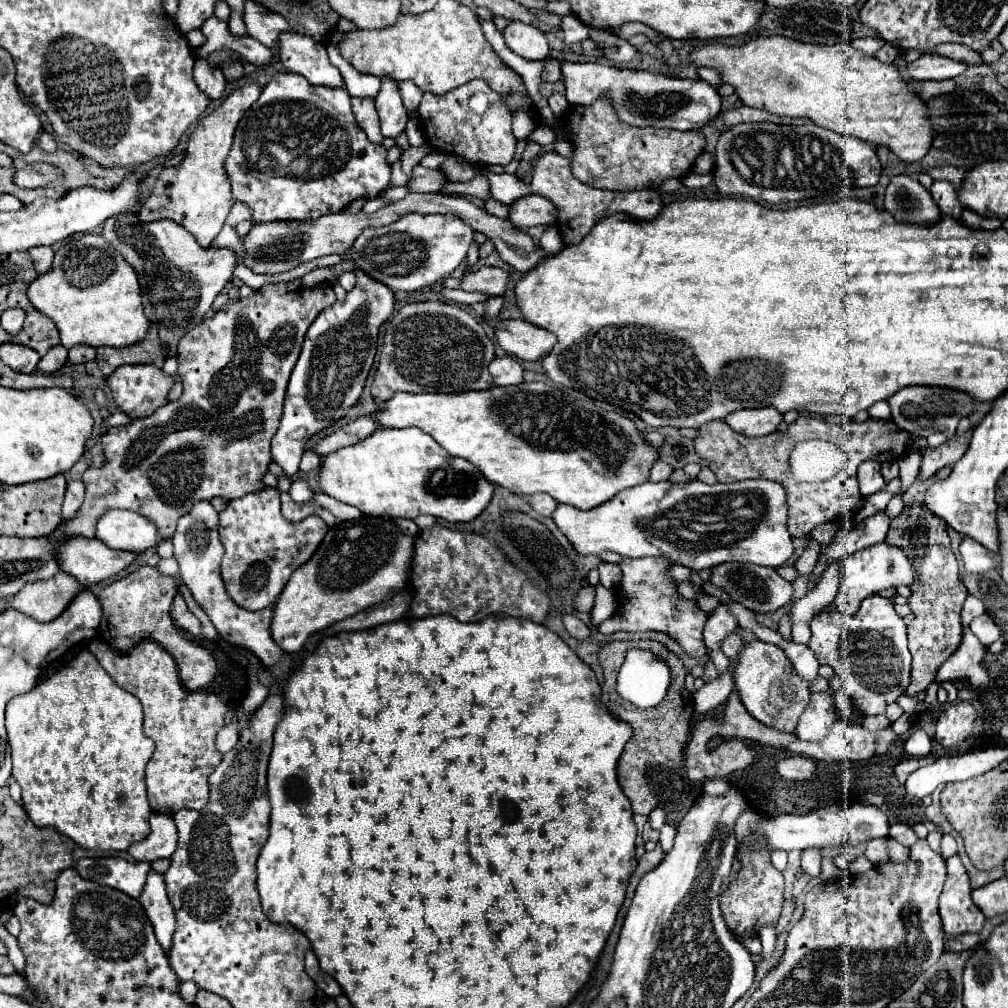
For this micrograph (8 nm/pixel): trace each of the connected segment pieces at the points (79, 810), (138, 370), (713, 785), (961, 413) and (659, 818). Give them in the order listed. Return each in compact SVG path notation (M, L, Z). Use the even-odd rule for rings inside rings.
M81 650L67 666L63 666L59 672L55 672L49 680L43 680L41 684L37 684L27 694L9 700L9 704L7 704L7 736L9 736L9 744L11 744L11 756L13 756L13 776L23 790L23 808L25 808L27 816L33 820L33 824L53 826L61 834L65 834L73 842L77 842L81 848L127 850L131 842L143 840L149 834L149 816L151 816L147 792L145 792L145 764L153 756L155 744L151 738L147 738L143 734L141 726L143 726L143 710L141 710L141 704L137 702L137 698L133 694L121 690L89 650Z
M119 366L107 378L115 406L131 418L145 418L163 406L173 382L157 366Z
M711 778L711 780L703 782L703 792L711 794L711 796L721 796L727 788L729 788L729 784L721 778Z
M905 386L897 394L893 394L893 398L889 398L893 422L899 428L905 428L907 432L919 438L927 438L933 432L941 432L947 438L953 438L957 430L957 422L961 418L969 418L975 412L977 404L979 402L967 392L953 388L939 388L939 386Z
M658 807L651 814L649 815L649 820L651 826L656 829L660 830L662 826L666 823L667 820L667 812L664 808Z

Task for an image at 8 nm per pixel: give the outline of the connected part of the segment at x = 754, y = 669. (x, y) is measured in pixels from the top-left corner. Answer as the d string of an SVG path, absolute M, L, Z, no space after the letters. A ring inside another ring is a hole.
M761 640L747 642L735 660L733 672L735 672L735 676L733 676L735 688L751 716L755 716L759 722L763 722L765 726L775 728L779 732L789 734L795 730L801 710L807 706L807 700L809 700L809 686L805 686L805 682L801 682L797 676L793 676L791 664L779 646L773 646L773 644L767 644ZM777 688L791 690L791 692L781 692L781 690L773 692Z

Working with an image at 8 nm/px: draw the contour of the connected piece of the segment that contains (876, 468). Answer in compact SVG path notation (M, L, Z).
M877 460L863 462L859 466L859 490L863 496L871 496L879 492L885 486L885 480L881 478L881 466Z

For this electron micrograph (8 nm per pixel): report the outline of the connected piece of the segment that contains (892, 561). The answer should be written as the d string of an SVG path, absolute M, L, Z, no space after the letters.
M883 540L865 550L857 550L855 554L847 556L841 562L841 592L837 594L835 604L839 610L845 610L845 614L853 614L853 610L857 610L861 600L865 600L867 596L879 594L881 590L887 590L887 588L899 588L899 586L911 588L917 582L917 578L919 574L909 564L905 552L899 546L893 546Z

